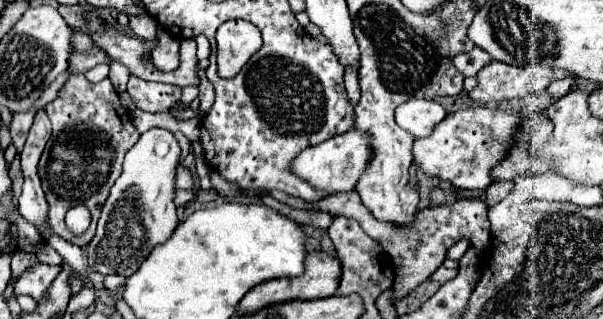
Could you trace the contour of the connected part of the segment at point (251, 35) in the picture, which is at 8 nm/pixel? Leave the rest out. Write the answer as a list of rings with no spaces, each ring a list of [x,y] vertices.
[[[228,20],[216,32],[218,42],[218,74],[222,78],[236,76],[252,54],[258,52],[260,30],[246,20]]]

